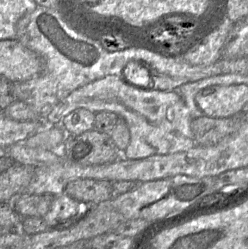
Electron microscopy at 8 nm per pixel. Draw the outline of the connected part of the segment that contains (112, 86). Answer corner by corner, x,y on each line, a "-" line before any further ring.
108,75
71,92
46,115
46,122
60,126
69,113
81,108
94,114
102,111
113,112
126,121
130,131
130,142
125,150
127,159
172,154
196,146
191,129
193,119
178,91
142,89
115,75

